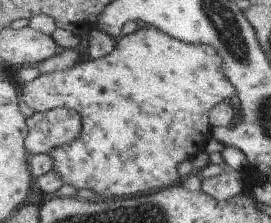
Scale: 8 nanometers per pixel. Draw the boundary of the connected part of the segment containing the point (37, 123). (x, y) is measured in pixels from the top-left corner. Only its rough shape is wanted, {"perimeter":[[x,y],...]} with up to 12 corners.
{"perimeter":[[68,108],[27,119],[29,155],[48,153],[82,134],[80,114]]}

